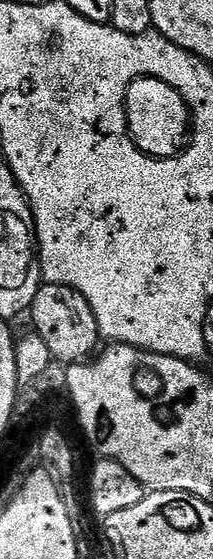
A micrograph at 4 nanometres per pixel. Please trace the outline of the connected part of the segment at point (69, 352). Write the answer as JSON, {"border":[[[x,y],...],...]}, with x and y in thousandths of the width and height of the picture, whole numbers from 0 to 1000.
{"border":[[[202,506],[174,515],[136,555],[136,569],[160,597],[202,605],[221,624],[239,628],[254,648],[352,653],[423,640],[474,614],[460,596],[460,576],[441,555],[408,544],[404,533],[324,512],[272,506]]]}

